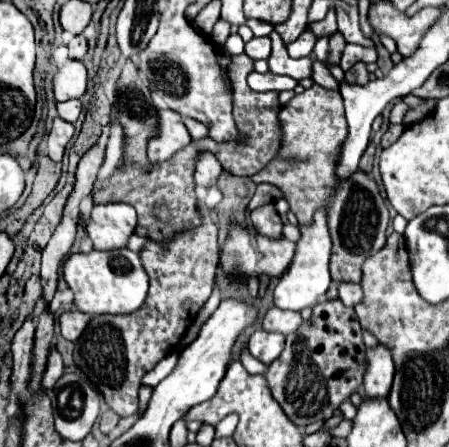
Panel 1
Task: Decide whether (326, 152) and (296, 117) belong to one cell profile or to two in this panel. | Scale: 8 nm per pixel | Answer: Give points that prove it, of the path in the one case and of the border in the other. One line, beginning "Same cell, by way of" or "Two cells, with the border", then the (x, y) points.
Same cell, by way of (315, 133)

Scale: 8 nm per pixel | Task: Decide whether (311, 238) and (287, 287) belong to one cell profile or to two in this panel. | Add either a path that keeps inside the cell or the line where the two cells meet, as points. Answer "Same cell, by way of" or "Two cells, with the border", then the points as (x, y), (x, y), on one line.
Same cell, by way of (308, 266)

